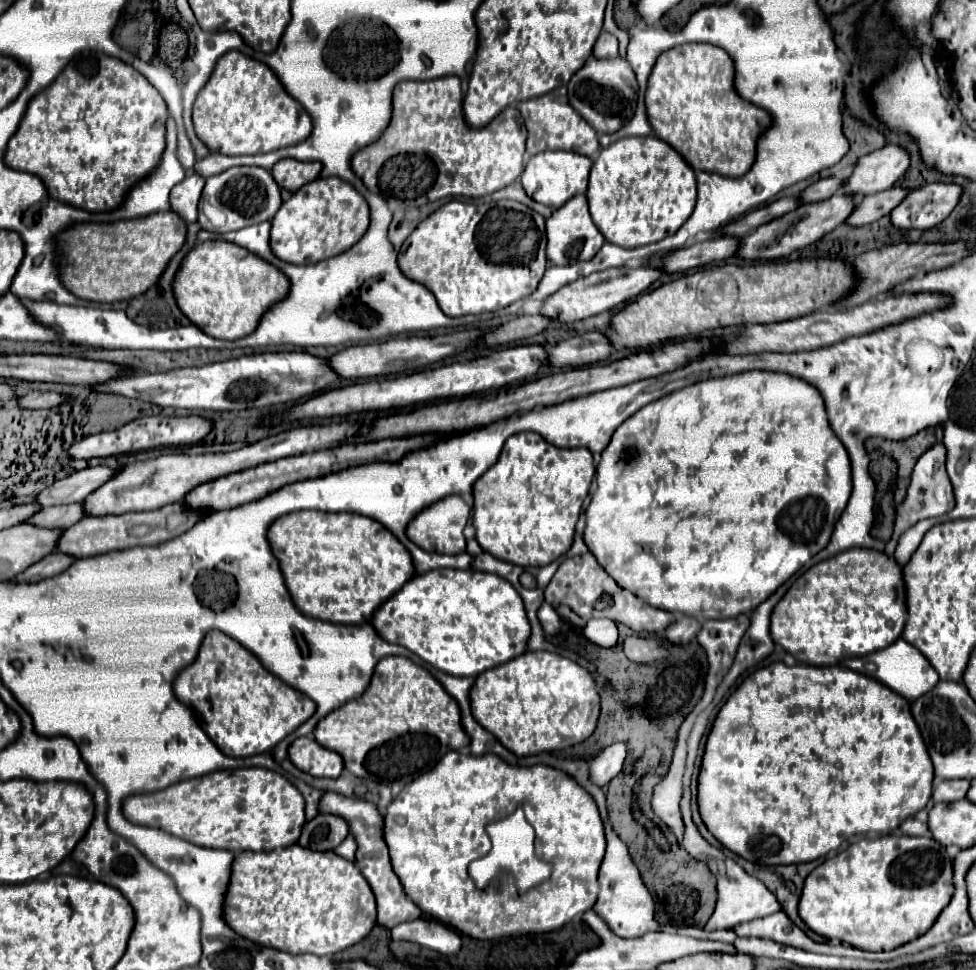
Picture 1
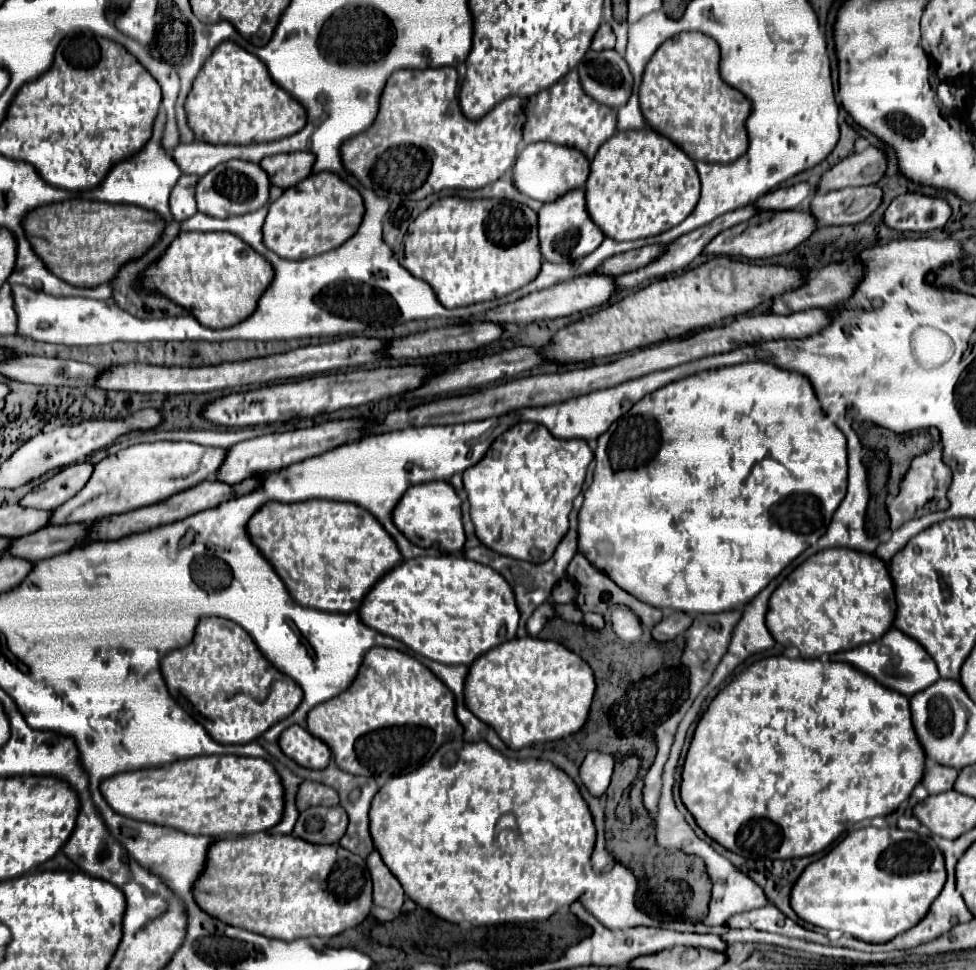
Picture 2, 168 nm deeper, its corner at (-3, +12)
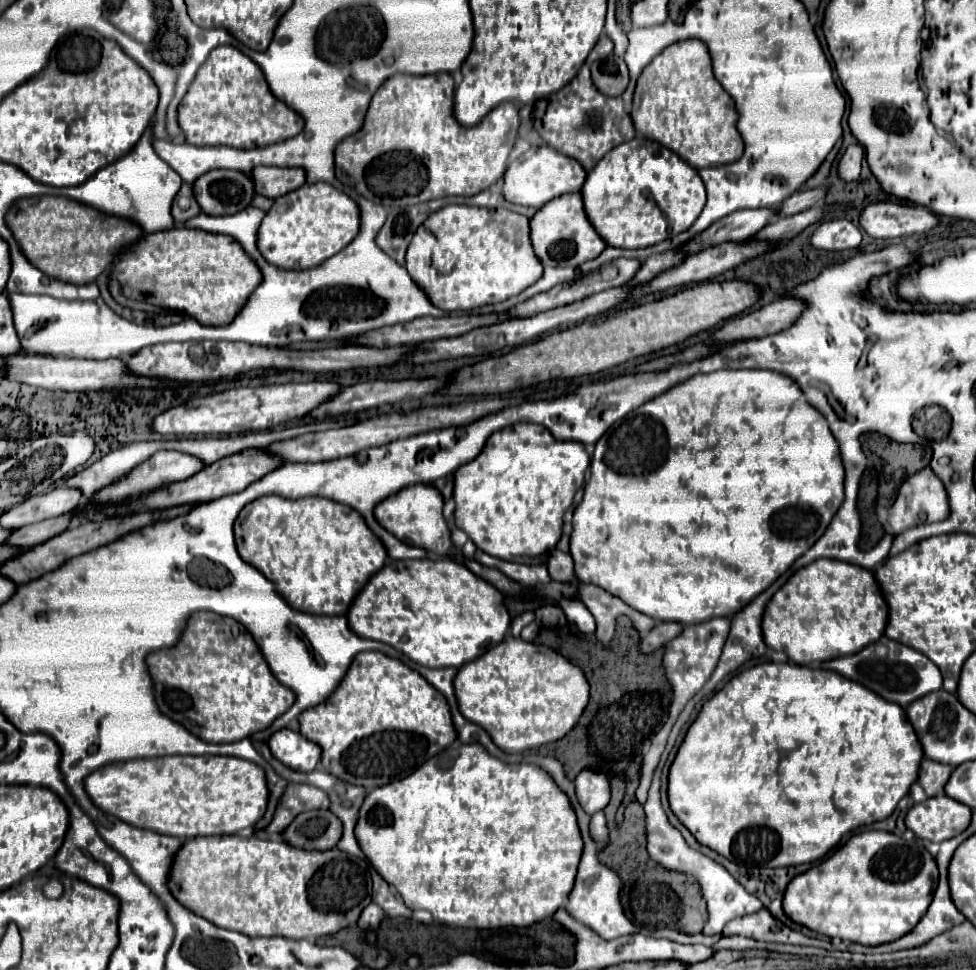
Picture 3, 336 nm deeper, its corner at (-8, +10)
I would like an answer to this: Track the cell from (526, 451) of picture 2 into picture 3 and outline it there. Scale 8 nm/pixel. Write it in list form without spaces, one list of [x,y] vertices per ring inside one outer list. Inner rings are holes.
[[[518,423],[492,433],[482,453],[454,471],[454,521],[484,553],[518,563],[544,563],[562,533],[562,515],[582,489],[590,457],[582,443],[556,441],[546,427]]]

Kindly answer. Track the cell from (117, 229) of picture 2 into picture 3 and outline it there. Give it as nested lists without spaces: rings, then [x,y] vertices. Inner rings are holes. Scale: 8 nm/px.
[[[54,195],[18,199],[6,213],[6,225],[34,267],[54,279],[78,285],[94,283],[120,251],[142,235],[140,227],[128,219],[104,215],[90,205]]]

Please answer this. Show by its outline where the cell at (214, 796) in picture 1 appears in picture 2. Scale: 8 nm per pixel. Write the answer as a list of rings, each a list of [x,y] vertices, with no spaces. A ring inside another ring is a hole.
[[[203,755],[159,769],[119,773],[101,783],[101,793],[125,817],[209,837],[269,831],[285,811],[285,787],[275,767],[265,759],[237,755]]]

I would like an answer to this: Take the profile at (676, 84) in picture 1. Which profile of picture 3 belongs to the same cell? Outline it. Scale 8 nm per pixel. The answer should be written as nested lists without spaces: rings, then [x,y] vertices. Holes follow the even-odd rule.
[[[684,39],[666,47],[644,67],[632,101],[632,123],[644,137],[676,151],[694,169],[732,163],[742,157],[744,143],[736,131],[736,107],[712,75],[708,47],[700,39]]]

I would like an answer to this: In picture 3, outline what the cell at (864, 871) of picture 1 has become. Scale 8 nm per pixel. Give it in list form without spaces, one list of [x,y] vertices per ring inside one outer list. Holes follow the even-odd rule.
[[[862,831],[852,835],[832,857],[820,865],[796,875],[784,891],[782,909],[794,923],[804,925],[816,933],[828,937],[848,939],[862,945],[880,945],[906,935],[924,915],[932,901],[932,885],[938,879],[938,867],[934,857],[922,843],[906,845],[900,837],[888,831]]]

